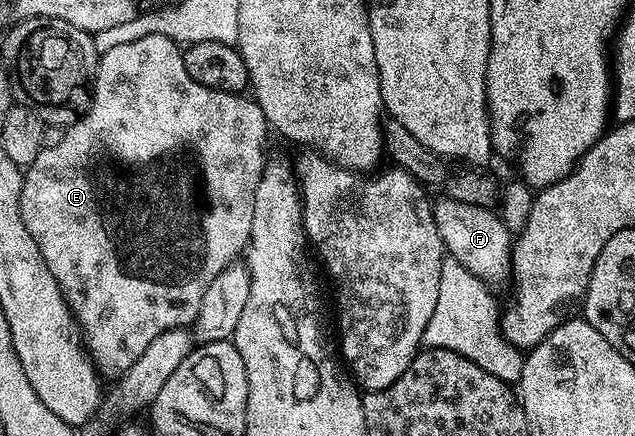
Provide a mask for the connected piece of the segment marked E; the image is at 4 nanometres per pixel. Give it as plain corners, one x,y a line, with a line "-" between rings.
152,32
146,36
139,37
138,40
128,38
122,39
122,44
117,44
114,48
109,48
100,53
97,61
97,74
93,78
91,85
91,99
88,108
84,109
83,115
73,124
68,125
64,129
65,132
61,136
58,144
50,143
48,146
42,147
39,155
33,160
32,164
24,169
23,179
21,182
21,217
27,226
27,230
31,234
31,238
35,238
35,242
39,246
39,254
43,254
43,262
47,262
47,270
51,270
51,274
55,278
55,282
59,282
61,293
65,296
65,301
69,304
74,316
77,317
77,323
81,325
83,333
83,343
89,349
89,354
93,358
93,363
97,365
102,373
115,372
122,374
128,370
130,366
141,355
143,350
147,349
152,341
164,331
172,328
180,328
189,326
196,321
197,313
200,310
200,304
203,302
205,291
211,285
212,279
224,268
236,261
242,255
243,249
248,245
249,235
251,234
251,218
255,210
255,190
259,186
259,178
263,174
267,163
267,155
265,156
265,132
267,133
267,121
263,110
257,104
257,101
245,94
236,92
220,92
218,88
208,88
199,82
195,82
195,78
191,78
191,74
187,74
187,66
185,65
185,53
182,45
176,40
172,40
169,36
164,36
158,32

